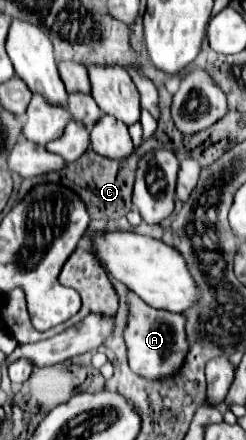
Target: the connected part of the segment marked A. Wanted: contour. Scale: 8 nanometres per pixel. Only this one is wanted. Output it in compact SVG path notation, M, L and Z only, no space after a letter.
M128 293L126 303L130 307L130 313L124 329L124 343L128 349L128 365L132 373L144 379L168 379L172 375L178 375L184 367L184 357L188 355L190 347L184 315L148 307L134 293Z

